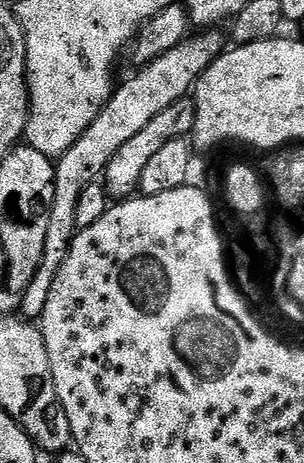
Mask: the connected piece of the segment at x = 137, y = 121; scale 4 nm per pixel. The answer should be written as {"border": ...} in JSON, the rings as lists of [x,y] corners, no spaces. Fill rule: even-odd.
{"border":[[[204,30],[199,34],[189,35],[174,50],[166,50],[158,58],[154,58],[149,64],[143,65],[136,73],[117,87],[112,97],[106,102],[106,106],[86,126],[82,138],[70,146],[55,161],[56,181],[54,182],[54,206],[50,210],[50,226],[46,233],[46,254],[42,254],[42,266],[38,266],[38,274],[34,274],[34,282],[19,297],[19,315],[29,322],[39,321],[40,316],[46,310],[46,298],[50,298],[50,286],[54,286],[54,278],[62,266],[62,262],[68,253],[68,247],[72,245],[72,238],[76,235],[76,215],[78,214],[78,198],[82,198],[82,190],[93,182],[99,181],[104,175],[110,158],[143,130],[149,122],[154,122],[162,110],[174,106],[174,102],[185,99],[195,89],[196,81],[210,65],[225,51],[226,40],[219,36],[219,31]]]}

